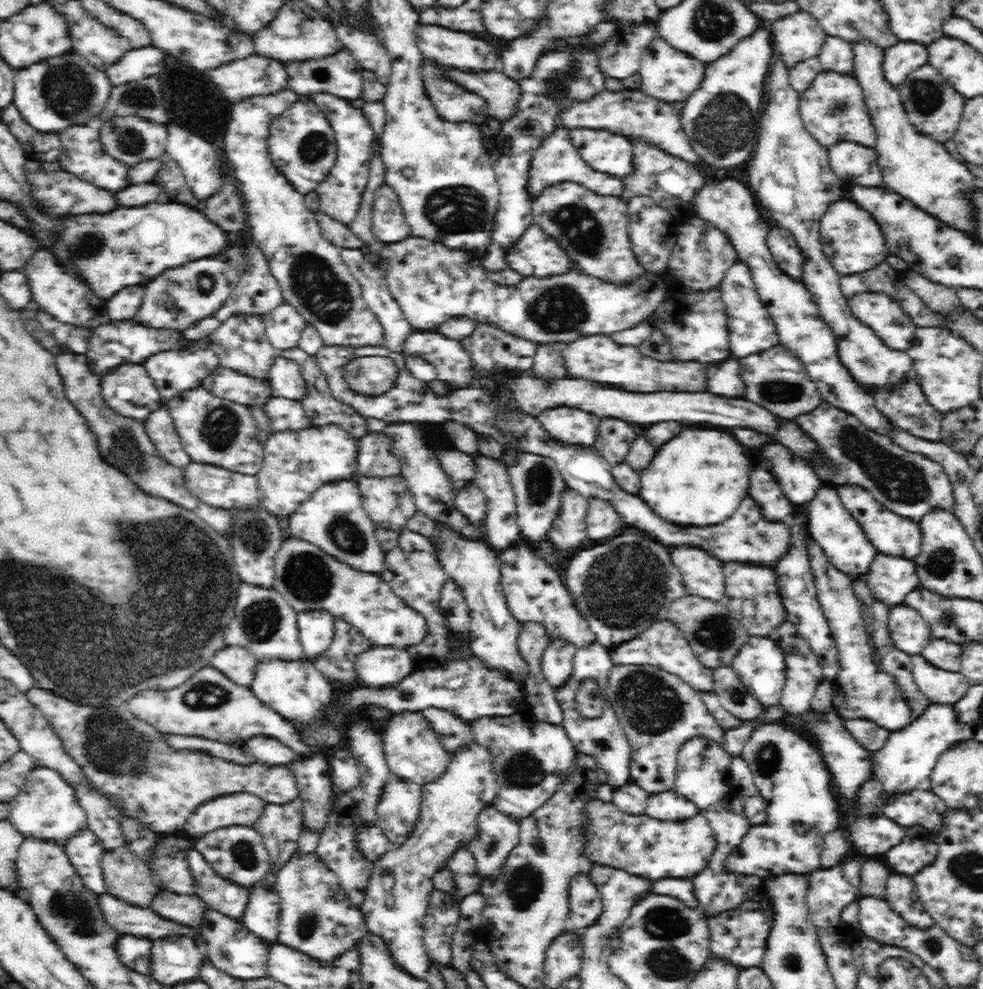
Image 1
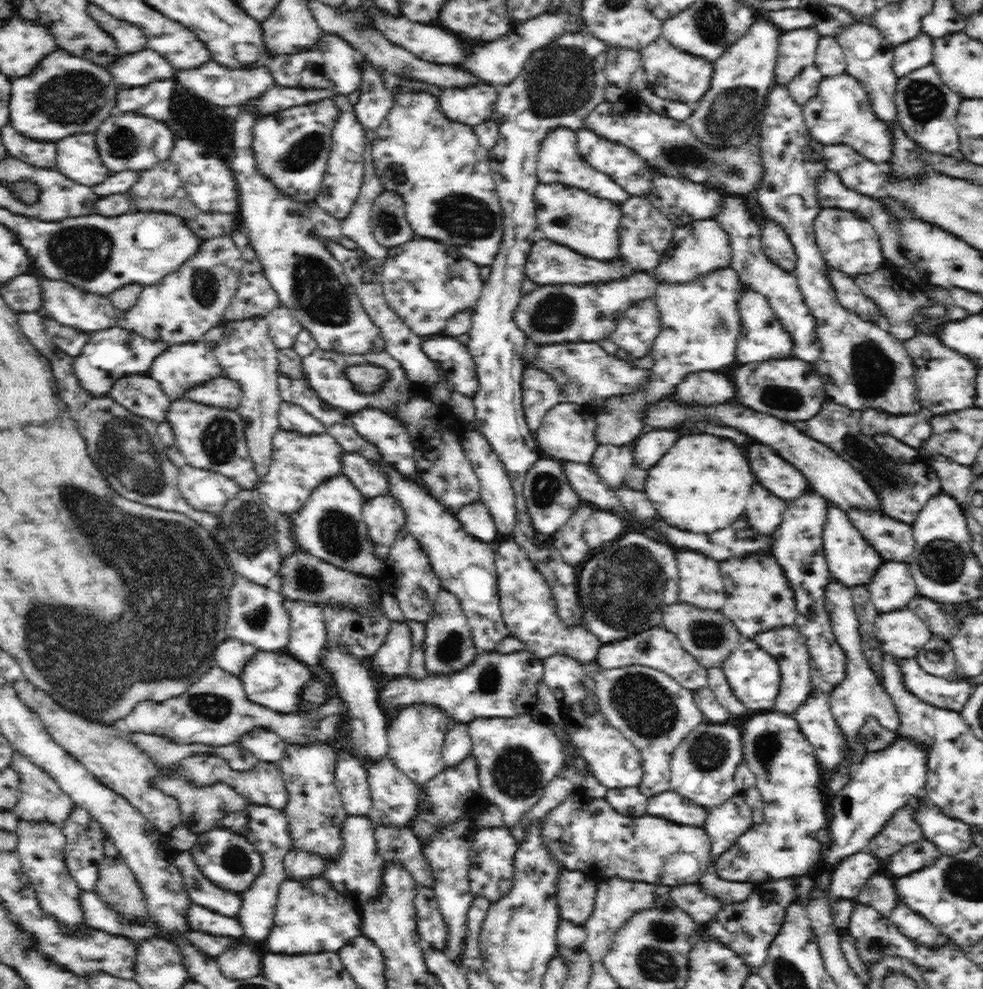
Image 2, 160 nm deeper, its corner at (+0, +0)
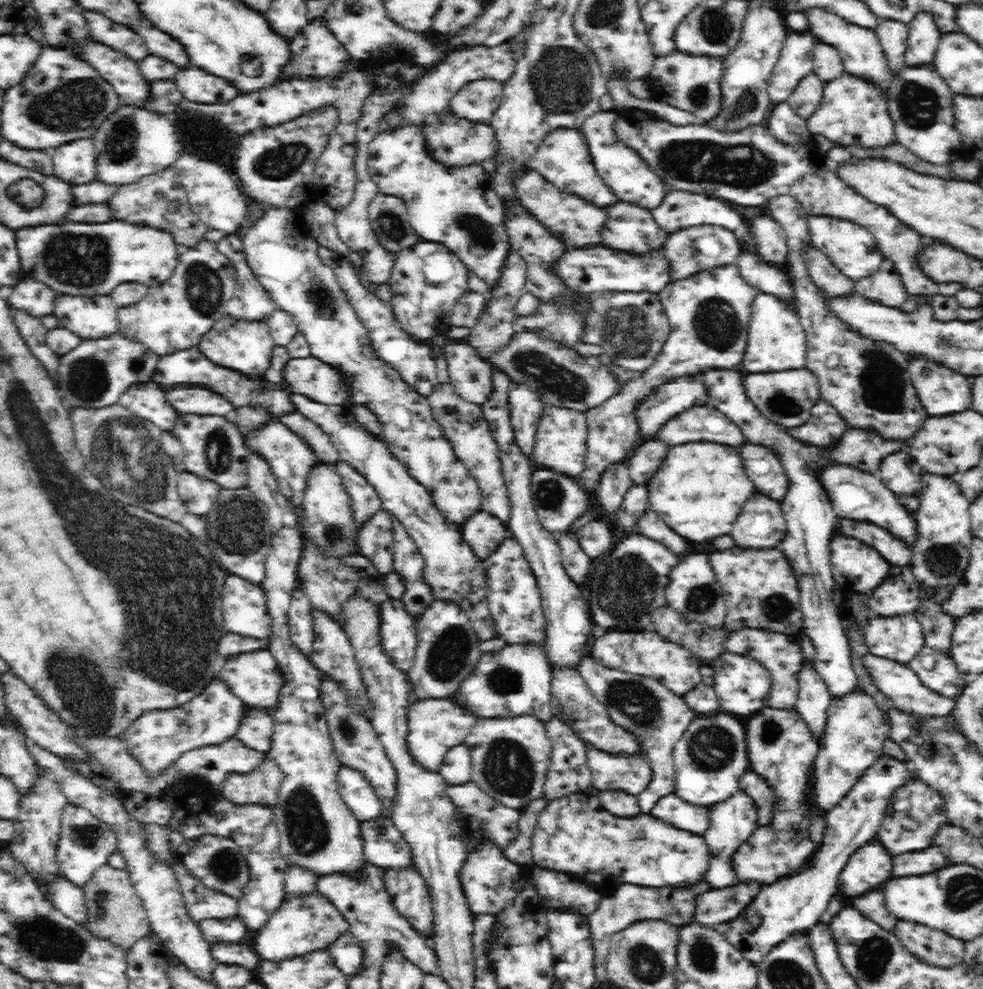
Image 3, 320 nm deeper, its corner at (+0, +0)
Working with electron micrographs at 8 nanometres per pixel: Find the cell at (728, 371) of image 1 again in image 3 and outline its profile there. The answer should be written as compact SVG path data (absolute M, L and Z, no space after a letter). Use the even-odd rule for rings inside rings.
M698 376L681 377L676 382L662 384L656 394L639 406L640 438L654 437L658 428L676 414L696 406L706 406L708 400L710 389Z

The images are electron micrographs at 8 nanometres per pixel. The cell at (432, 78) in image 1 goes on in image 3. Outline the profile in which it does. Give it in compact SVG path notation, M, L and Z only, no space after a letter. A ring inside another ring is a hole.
M497 80L468 82L450 100L448 111L457 119L489 125L504 97L503 91L503 82Z

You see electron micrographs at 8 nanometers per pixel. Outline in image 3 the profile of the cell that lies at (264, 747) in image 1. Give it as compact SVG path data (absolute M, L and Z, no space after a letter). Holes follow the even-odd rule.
M254 708L242 724L235 738L246 748L264 753L269 752L274 734L275 722L270 711Z

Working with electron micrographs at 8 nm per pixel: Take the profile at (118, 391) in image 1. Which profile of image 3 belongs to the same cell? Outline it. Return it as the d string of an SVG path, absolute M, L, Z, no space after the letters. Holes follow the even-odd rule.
M136 382L119 396L119 403L140 418L150 420L162 430L170 430L176 420L174 407L168 404L166 392L156 382Z

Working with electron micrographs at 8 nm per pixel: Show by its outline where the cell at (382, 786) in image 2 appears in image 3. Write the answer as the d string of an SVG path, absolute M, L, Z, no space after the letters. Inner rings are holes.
M323 675L321 676L323 677L323 683L320 686L322 688L323 706L326 708L327 725L334 743L334 753L340 759L342 765L350 766L350 768L360 771L365 776L368 784L373 786L374 792L381 799L379 816L392 819L398 787L394 764L392 764L386 749L380 742L373 724L352 710L343 688L337 682L325 678Z

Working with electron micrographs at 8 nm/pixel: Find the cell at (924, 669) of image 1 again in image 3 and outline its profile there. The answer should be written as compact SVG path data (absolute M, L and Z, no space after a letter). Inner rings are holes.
M871 653L864 656L862 664L872 676L873 683L878 690L886 694L892 700L892 705L903 710L903 712L914 712L920 714L923 718L928 718L930 716L950 715L956 709L958 697L947 697L938 691L934 691L934 689L928 688L907 664L875 656Z

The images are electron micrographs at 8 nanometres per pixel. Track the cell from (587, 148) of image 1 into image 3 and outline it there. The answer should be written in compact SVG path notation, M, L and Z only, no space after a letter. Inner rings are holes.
M615 110L598 112L587 119L580 132L586 137L586 146L596 171L612 191L620 197L620 200L652 210L664 198L668 186L648 167L644 160L640 159L640 155L634 149L614 137L612 123L618 117L620 115Z

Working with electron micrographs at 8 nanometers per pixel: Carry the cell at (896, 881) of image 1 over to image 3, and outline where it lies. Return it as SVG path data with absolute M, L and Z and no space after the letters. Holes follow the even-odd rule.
M897 919L892 931L912 954L930 964L951 967L963 960L966 942L944 931L904 919Z

